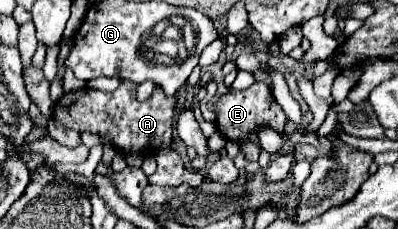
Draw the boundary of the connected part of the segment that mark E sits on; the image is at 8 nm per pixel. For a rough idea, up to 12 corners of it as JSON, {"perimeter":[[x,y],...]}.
{"perimeter":[[267,83],[219,97],[219,133],[231,141],[287,123]]}

